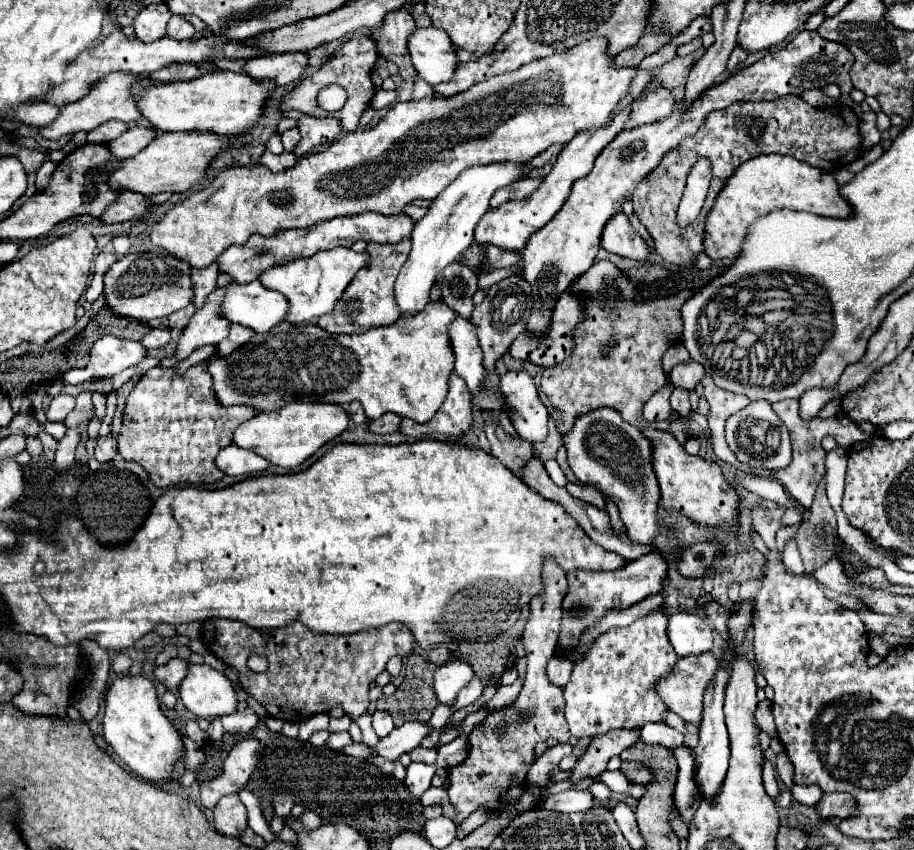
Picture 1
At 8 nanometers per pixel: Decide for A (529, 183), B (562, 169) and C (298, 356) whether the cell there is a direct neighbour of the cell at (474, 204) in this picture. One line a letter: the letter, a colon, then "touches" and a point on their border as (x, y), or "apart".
A: touches (502, 187)
B: touches (477, 224)
C: touches (417, 312)

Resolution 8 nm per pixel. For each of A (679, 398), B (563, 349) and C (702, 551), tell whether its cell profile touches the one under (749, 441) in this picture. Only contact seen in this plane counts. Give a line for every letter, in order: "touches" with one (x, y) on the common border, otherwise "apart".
A: apart
B: apart
C: apart

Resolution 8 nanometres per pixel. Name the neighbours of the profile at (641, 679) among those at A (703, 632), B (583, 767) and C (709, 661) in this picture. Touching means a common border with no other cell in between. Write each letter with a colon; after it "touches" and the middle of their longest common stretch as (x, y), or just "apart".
A: touches (668, 639)
B: touches (614, 729)
C: touches (662, 679)

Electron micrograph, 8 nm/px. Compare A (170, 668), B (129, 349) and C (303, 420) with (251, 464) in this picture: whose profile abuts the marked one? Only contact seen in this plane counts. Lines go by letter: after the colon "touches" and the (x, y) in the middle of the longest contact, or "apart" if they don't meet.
A: apart
B: apart
C: touches (253, 451)

